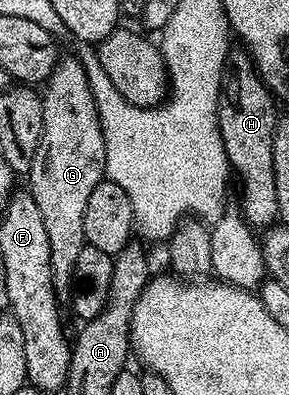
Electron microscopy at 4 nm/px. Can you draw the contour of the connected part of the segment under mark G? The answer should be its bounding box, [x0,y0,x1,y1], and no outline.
[27,56,106,295]

